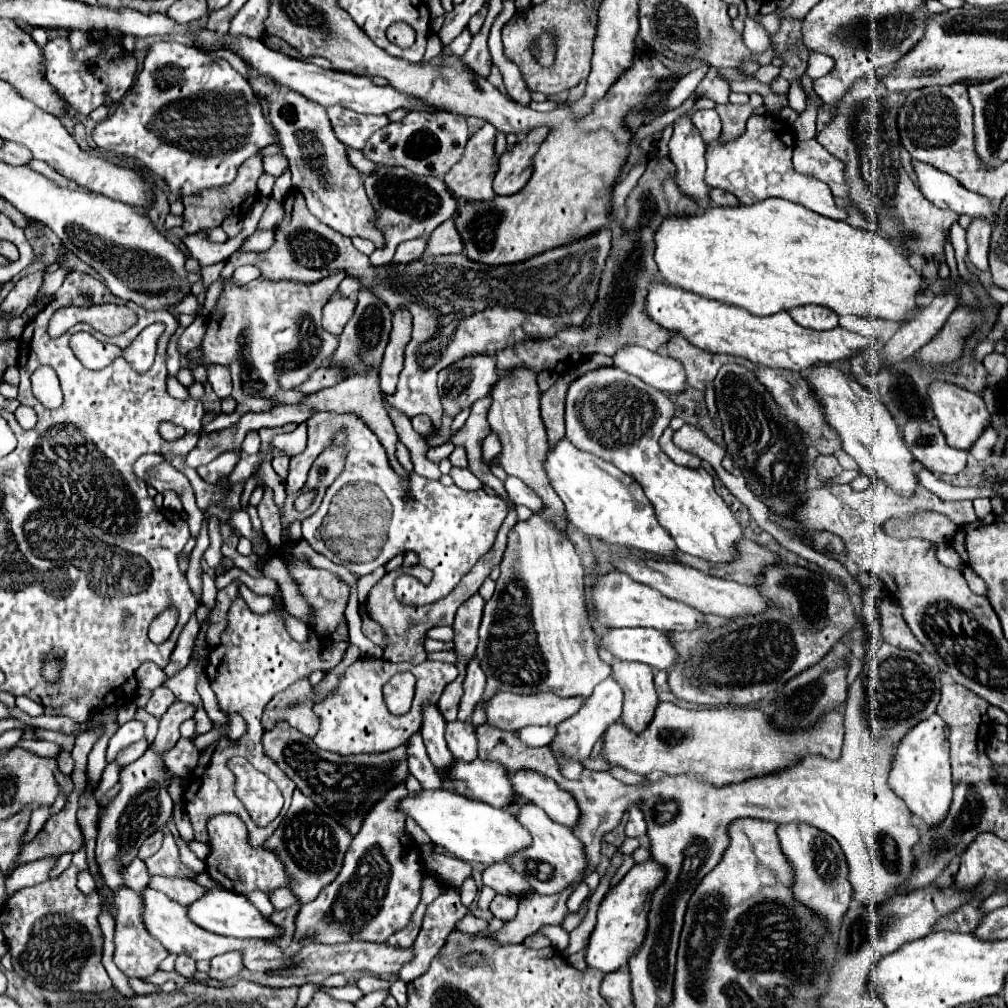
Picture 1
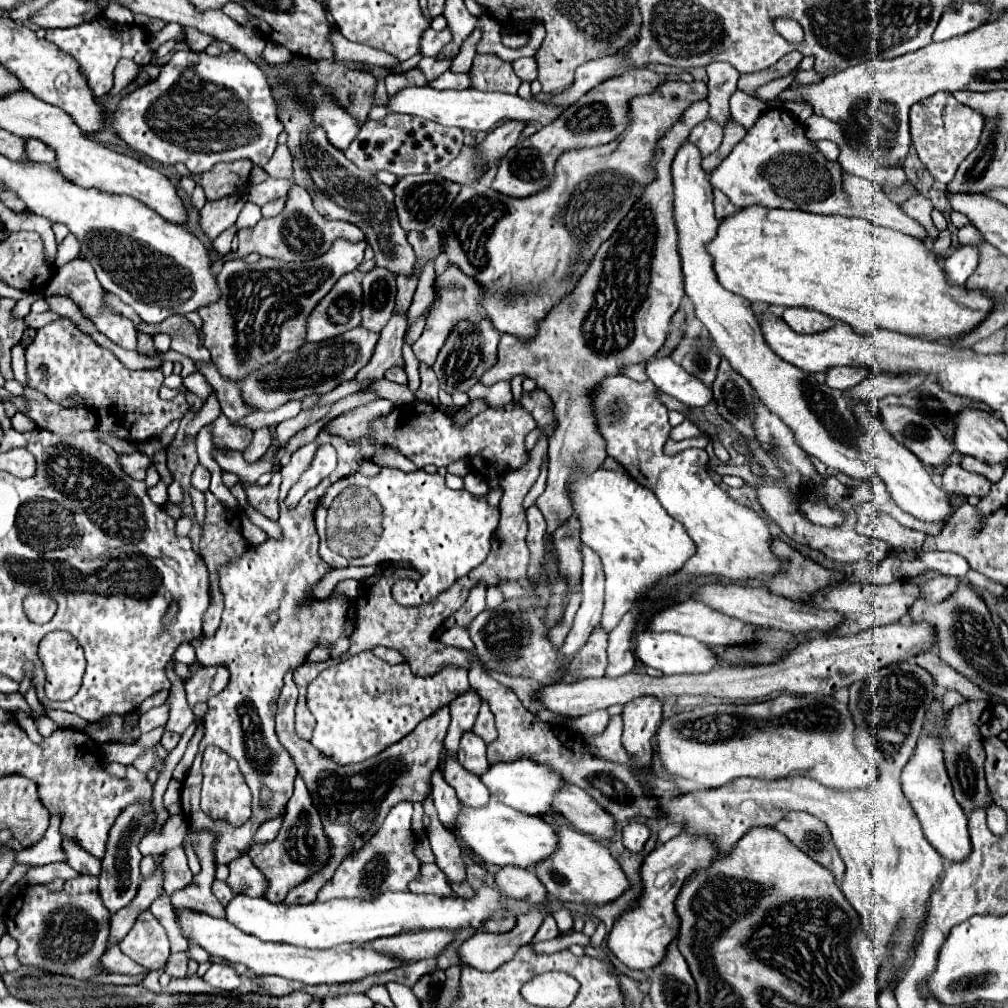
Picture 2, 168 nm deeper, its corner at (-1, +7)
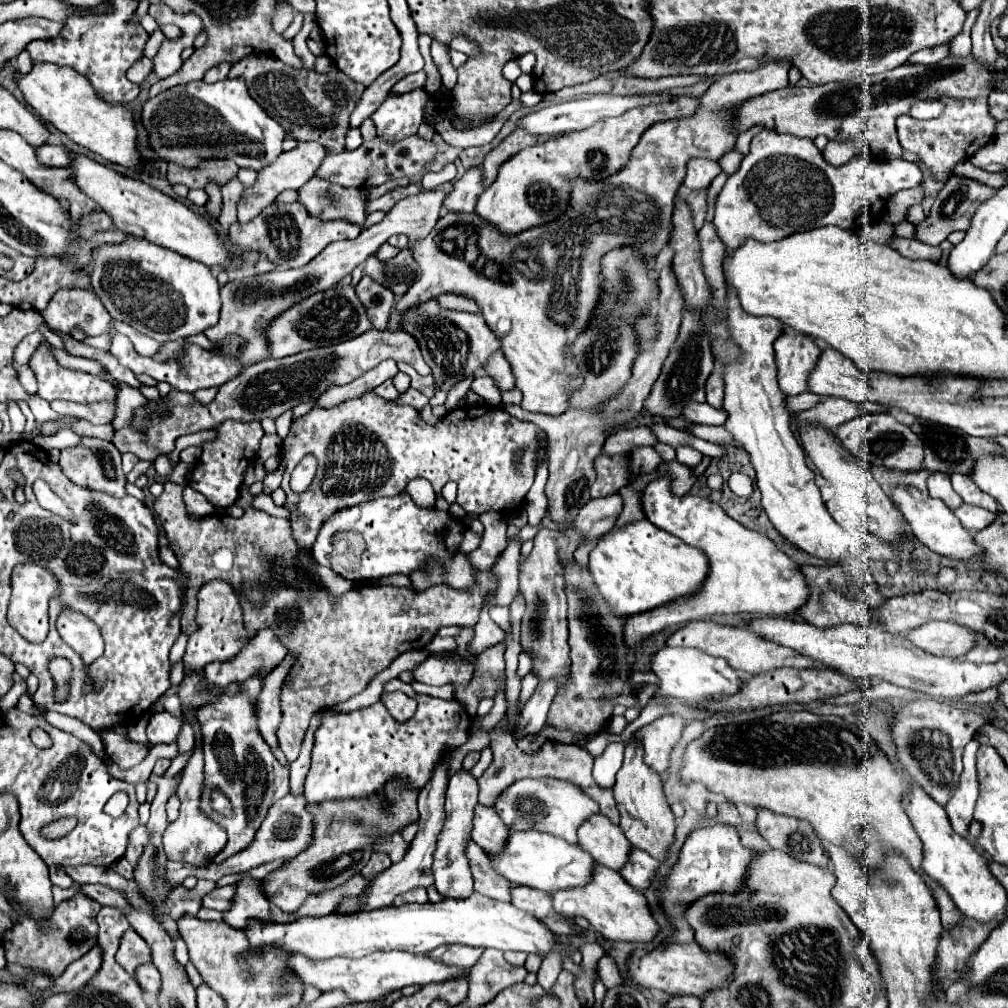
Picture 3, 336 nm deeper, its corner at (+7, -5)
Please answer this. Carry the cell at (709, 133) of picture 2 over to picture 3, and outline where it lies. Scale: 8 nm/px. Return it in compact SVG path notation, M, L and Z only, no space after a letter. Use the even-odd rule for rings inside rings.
M690 159L686 167L684 185L688 189L704 189L712 183L712 179L720 173L720 163L712 163L712 159Z

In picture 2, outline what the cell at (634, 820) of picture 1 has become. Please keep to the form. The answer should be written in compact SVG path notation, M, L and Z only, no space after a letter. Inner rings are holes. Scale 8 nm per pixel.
M632 821L632 823L628 823L628 825L624 827L622 837L624 837L624 847L626 847L628 851L640 853L642 847L644 847L644 843L646 843L648 837L650 837L650 831L648 831L648 827L646 827L644 823Z

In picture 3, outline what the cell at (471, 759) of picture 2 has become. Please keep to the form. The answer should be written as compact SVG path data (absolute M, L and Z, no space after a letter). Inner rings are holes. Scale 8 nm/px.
M456 771L450 777L448 793L446 793L446 823L444 829L438 835L438 847L434 853L434 887L444 895L452 899L464 899L472 893L472 873L468 867L468 859L464 855L464 843L470 839L470 829L472 829L472 809L478 803L478 781L470 771Z

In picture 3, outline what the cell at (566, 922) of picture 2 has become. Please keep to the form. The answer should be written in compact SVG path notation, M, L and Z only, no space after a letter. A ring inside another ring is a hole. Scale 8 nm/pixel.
M552 951L552 955L542 961L542 967L540 967L540 971L538 971L538 981L540 981L540 985L542 985L544 989L550 989L550 987L554 985L556 977L560 975L560 971L562 971L560 955L556 955L556 951Z

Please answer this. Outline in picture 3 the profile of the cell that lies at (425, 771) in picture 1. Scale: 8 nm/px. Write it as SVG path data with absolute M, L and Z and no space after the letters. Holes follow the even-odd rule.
M468 841L466 855L468 855L470 871L474 877L474 891L478 891L486 897L498 899L498 901L510 901L508 891L510 891L512 883L508 883L508 879L504 879L490 867L490 861L488 861L484 849L480 845L476 845L474 841Z

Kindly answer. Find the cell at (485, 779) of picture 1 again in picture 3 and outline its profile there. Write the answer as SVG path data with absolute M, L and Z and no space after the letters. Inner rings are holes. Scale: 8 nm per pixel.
M550 777L520 779L512 783L502 791L502 795L498 795L494 809L508 829L516 831L536 829L542 833L556 835L568 843L576 843L578 825L584 819L588 819L592 813L598 813L598 805L588 795L584 795L576 785L572 785L570 781L560 781Z

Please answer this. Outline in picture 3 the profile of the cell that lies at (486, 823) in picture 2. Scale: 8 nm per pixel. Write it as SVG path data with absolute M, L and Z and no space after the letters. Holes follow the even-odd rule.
M510 831L502 851L494 855L488 853L488 859L492 869L504 875L512 885L526 885L544 893L582 887L588 883L590 871L594 867L594 859L580 845L570 845L564 839L540 831Z

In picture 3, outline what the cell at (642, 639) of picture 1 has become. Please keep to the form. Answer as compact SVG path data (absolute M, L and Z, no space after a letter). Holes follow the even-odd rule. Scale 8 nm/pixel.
M664 647L656 651L650 659L650 671L660 679L660 689L664 695L682 701L692 701L692 703L718 697L718 695L736 693L742 681L738 673L724 659L710 657L690 647Z

